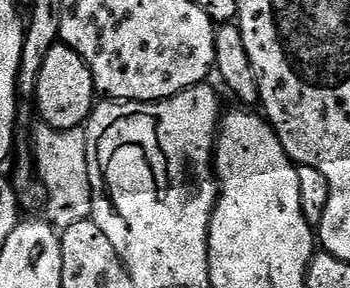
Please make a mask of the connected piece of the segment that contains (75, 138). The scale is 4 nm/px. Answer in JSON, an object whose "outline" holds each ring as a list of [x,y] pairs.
{"outline":[[[37,122],[32,133],[30,149],[36,164],[38,182],[44,186],[47,222],[62,233],[78,221],[92,217],[92,190],[90,189],[90,165],[88,161],[88,134],[85,128],[74,130],[54,129],[48,123]]]}

